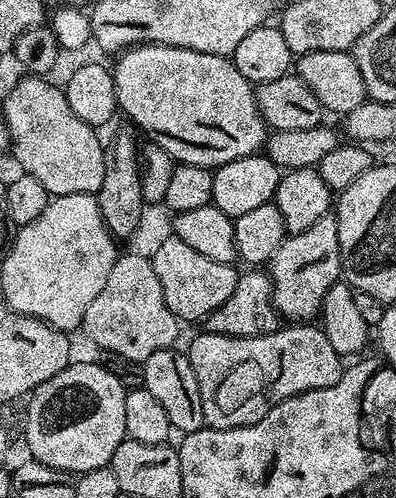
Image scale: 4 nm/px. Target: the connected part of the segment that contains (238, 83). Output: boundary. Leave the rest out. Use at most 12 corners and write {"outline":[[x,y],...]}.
{"outline":[[125,49],[119,112],[173,161],[261,152],[254,86],[231,59]]}

